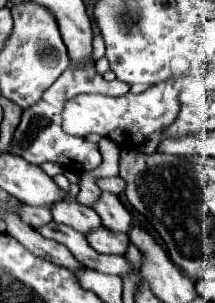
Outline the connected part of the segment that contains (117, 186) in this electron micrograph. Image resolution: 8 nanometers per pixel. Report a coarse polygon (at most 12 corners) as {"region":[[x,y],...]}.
{"region":[[101,177],[97,187],[117,197],[125,193],[121,177]]}

